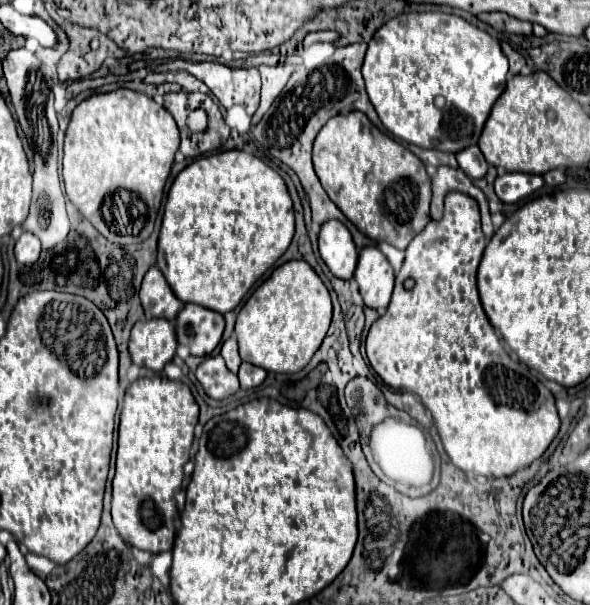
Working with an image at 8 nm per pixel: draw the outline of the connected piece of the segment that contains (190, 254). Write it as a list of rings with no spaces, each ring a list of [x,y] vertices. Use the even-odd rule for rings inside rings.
[[[232,149],[196,159],[174,179],[164,207],[156,265],[182,303],[196,303],[224,315],[232,311],[256,279],[282,257],[292,235],[294,209],[282,177],[258,157]]]

